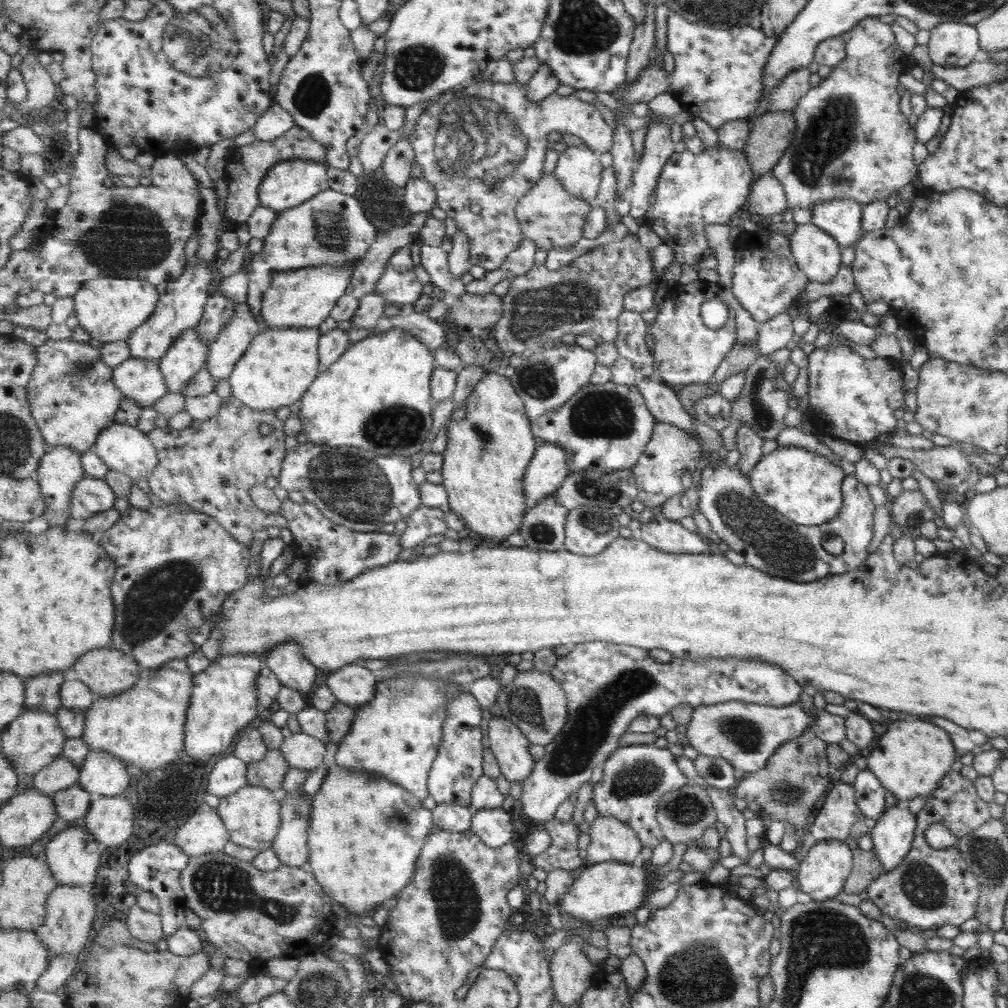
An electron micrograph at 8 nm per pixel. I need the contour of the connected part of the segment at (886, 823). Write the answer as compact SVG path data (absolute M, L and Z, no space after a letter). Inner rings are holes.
M904 803L885 807L868 831L873 854L879 860L882 873L893 870L904 860L916 827L914 815L909 813Z

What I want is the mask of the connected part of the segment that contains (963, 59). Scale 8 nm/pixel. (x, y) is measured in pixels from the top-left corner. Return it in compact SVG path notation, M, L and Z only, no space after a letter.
M962 22L941 23L929 31L926 45L933 64L943 68L966 66L979 50L974 25Z

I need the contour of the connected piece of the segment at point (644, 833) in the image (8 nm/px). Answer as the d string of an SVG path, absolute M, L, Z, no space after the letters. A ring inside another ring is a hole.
M637 744L620 747L603 765L604 775L600 782L593 786L593 802L601 817L615 817L625 821L640 837L645 847L654 849L657 844L665 842L664 830L657 820L660 800L665 794L684 788L689 783L687 776L681 772L677 758L667 748L657 748L655 744Z

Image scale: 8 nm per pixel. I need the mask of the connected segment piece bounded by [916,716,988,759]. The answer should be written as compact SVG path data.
M919 716L919 718L916 719L929 722L929 724L937 724L937 726L947 734L957 759L969 752L977 751L981 745L988 742L988 738L981 732L960 728L957 724L953 724L953 722L949 722L949 720L941 720L941 718L937 718L937 716Z

